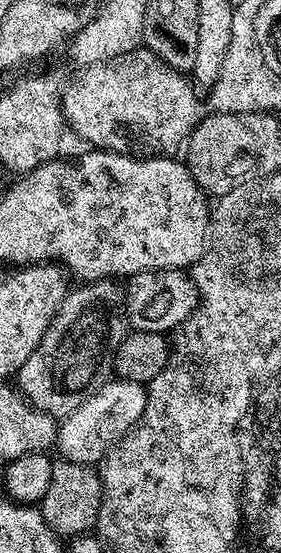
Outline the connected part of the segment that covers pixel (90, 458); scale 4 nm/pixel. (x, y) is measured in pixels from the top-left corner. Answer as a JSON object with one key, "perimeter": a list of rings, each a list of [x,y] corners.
{"perimeter":[[[117,380],[108,382],[103,389],[95,388],[89,395],[83,396],[79,400],[83,401],[79,405],[77,402],[61,418],[56,442],[57,456],[61,460],[89,466],[101,462],[107,449],[122,439],[128,423],[137,422],[141,417],[146,406],[146,389],[137,381]]]}

